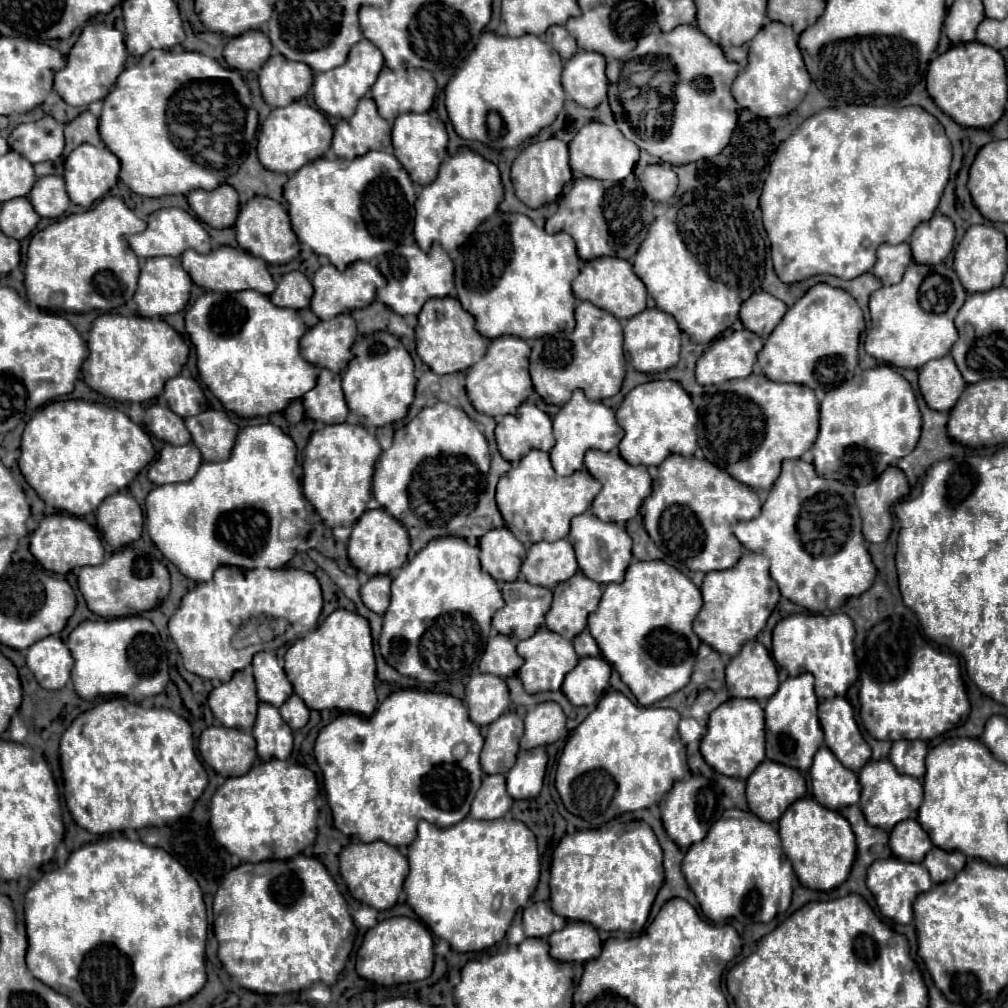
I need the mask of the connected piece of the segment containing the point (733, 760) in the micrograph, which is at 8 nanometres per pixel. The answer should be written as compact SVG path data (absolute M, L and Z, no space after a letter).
M730 698L710 714L708 732L700 742L704 760L720 774L746 780L764 760L764 712L756 700Z

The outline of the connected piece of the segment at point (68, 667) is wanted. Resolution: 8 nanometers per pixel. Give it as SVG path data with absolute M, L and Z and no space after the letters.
M48 636L26 650L26 664L42 688L58 690L70 680L74 658L60 636Z

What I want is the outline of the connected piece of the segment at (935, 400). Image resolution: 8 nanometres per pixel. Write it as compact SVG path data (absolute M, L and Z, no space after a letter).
M952 356L924 364L918 370L918 384L928 408L940 412L952 410L958 396L962 394L962 388L966 388L966 382L962 380L962 374L958 372Z

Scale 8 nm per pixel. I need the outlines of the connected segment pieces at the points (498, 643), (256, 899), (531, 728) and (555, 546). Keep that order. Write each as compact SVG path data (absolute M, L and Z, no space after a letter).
M502 634L490 636L484 656L480 660L480 672L508 678L514 676L520 666L522 666L522 658L518 656L514 642Z
M298 854L296 858L292 860L266 860L266 862L258 862L258 864L240 864L236 866L234 870L230 870L226 874L226 878L222 880L216 896L214 896L214 934L216 934L216 940L218 940L218 958L224 966L224 970L244 988L252 990L252 992L258 992L258 994L284 994L284 992L294 992L294 990L302 990L302 988L310 988L312 984L320 982L322 984L328 984L332 986L336 980L338 980L338 974L342 972L350 952L352 952L352 946L354 946L354 932L356 932L356 926L352 922L352 916L348 912L348 904L344 900L344 896L338 892L338 886L336 882L332 880L332 876L328 874L328 870L324 868L324 864L316 858L310 858L310 856L304 856L304 854Z
M556 702L538 704L524 718L524 736L520 740L520 748L530 750L536 746L554 744L566 724L566 716Z
M568 540L532 544L520 568L526 582L544 588L554 588L558 582L574 576L576 570L578 562L574 558L574 548Z

